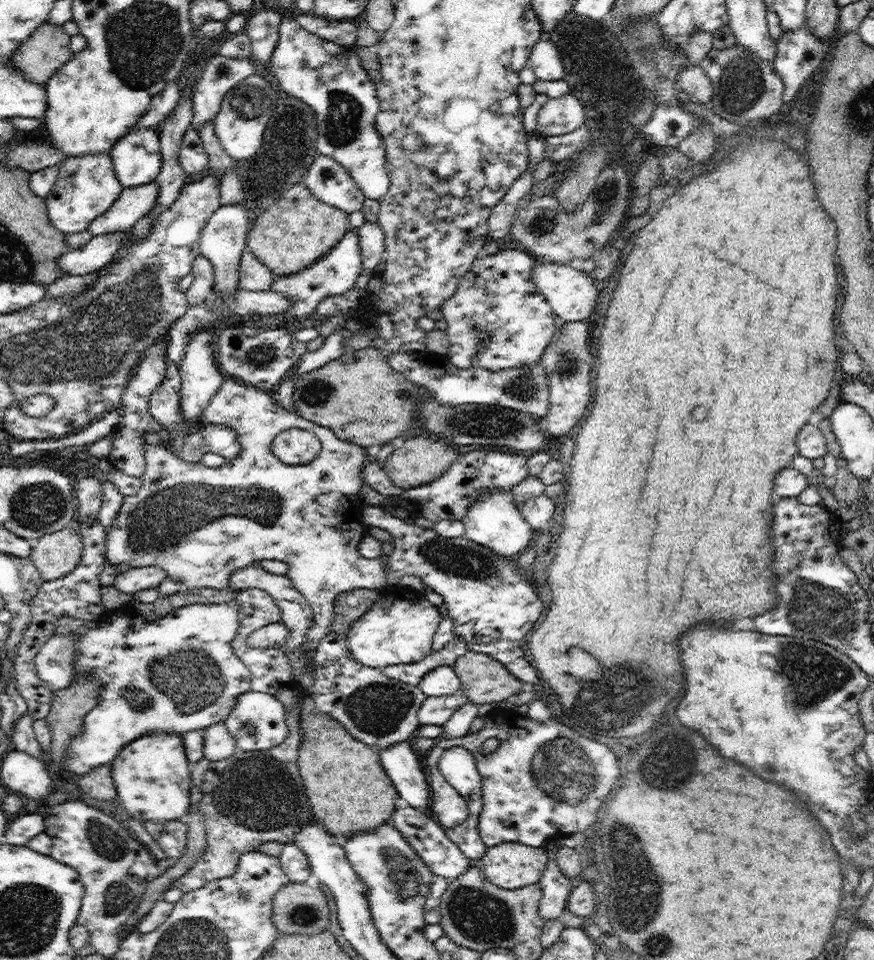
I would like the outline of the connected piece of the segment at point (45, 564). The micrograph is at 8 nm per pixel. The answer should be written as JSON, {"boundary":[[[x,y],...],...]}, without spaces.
{"boundary":[[[74,525],[33,541],[29,558],[44,581],[63,578],[80,563],[83,542]]]}

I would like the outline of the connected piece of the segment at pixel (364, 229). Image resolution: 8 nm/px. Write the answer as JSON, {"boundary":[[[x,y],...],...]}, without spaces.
{"boundary":[[[365,221],[357,232],[364,273],[371,272],[386,254],[384,230],[377,223]]]}

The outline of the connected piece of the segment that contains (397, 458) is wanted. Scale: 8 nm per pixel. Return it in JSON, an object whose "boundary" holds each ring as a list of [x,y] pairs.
{"boundary":[[[417,437],[406,440],[402,448],[388,456],[382,468],[395,486],[402,489],[416,488],[432,483],[433,480],[442,476],[454,462],[458,461],[462,453],[463,449],[451,442]]]}

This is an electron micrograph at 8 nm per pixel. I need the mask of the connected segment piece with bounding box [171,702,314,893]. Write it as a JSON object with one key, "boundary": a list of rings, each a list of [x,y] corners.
{"boundary":[[[301,703],[285,711],[285,715],[289,733],[282,744],[266,750],[240,750],[230,758],[210,761],[200,786],[202,799],[191,806],[205,818],[207,847],[196,864],[172,882],[171,887],[185,893],[198,890],[217,878],[236,874],[242,854],[256,851],[264,842],[292,843],[300,827],[314,818],[298,774]]]}

